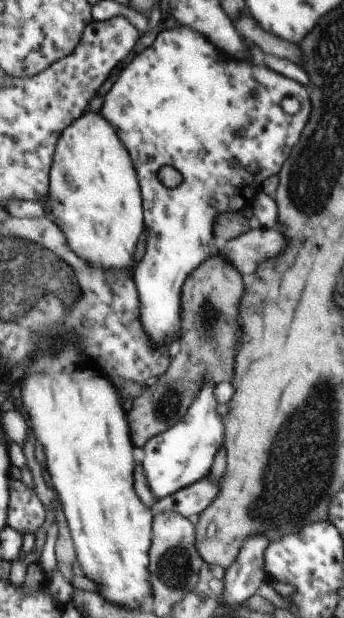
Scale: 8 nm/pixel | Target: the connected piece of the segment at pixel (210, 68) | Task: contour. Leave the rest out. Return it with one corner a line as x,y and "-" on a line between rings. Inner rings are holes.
185,26
175,27
175,29
165,29
158,33
159,37
153,41
153,45
142,50
136,54
133,61
127,65
119,75
117,82
113,84
111,89
105,95
104,105
99,112
113,127
117,130
118,136
121,138
122,144
128,149
134,168
138,175
138,182
140,185
140,192
142,195
142,206
144,207
144,231
146,233
145,255
139,261
137,269
135,269
134,282
138,289
138,296
140,297
140,322
143,324
146,334
154,344
169,344
175,345
180,338
181,333
181,294
182,287
189,274
198,268
204,261
207,261
211,256
219,253
220,242
215,236
216,217
223,212
239,212
245,207
251,207
253,199
262,191
262,183
271,177
271,175
278,175
283,167
283,163
287,161
289,153
293,151
295,143
301,137
303,127
309,121
311,115
311,101
309,101
309,93
305,95
305,87
297,81
293,81
279,73
273,73
265,64
251,65
249,61
237,61
233,57
225,57
211,41
203,37
197,30
193,31
191,27
187,29
-
285,97
297,97
301,103
301,111
297,115
287,115
281,109
281,101
-
163,165
171,165
181,172
183,176
182,185
176,188
167,188
163,186
157,173

